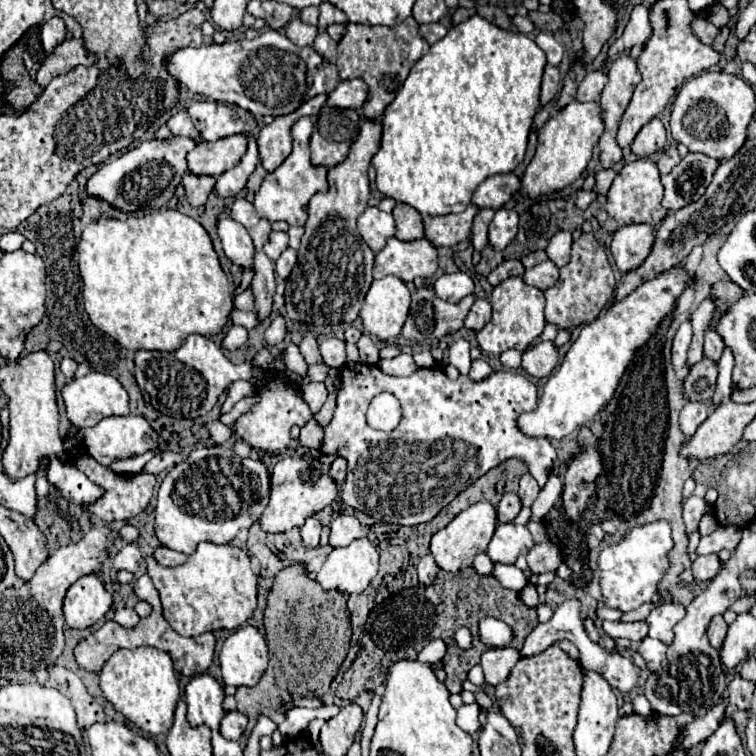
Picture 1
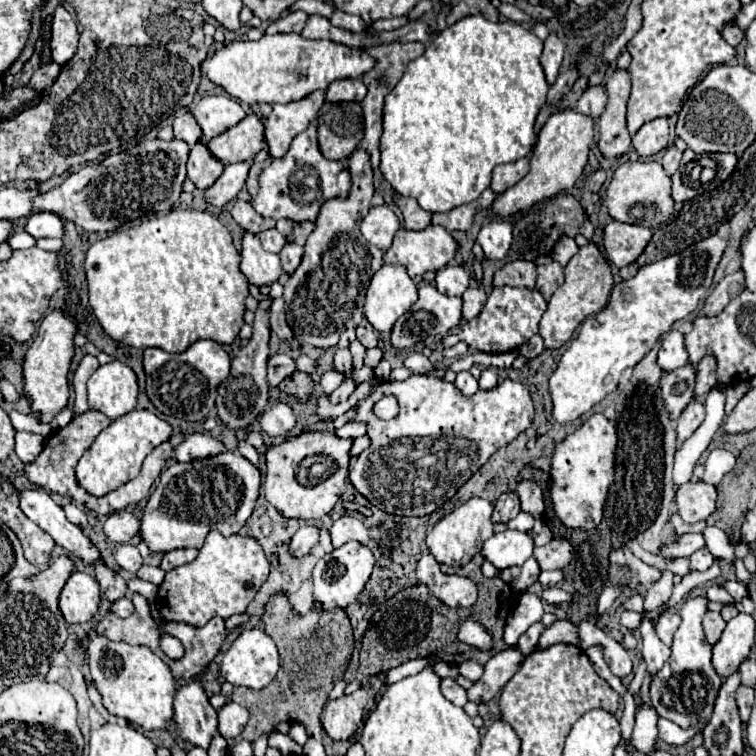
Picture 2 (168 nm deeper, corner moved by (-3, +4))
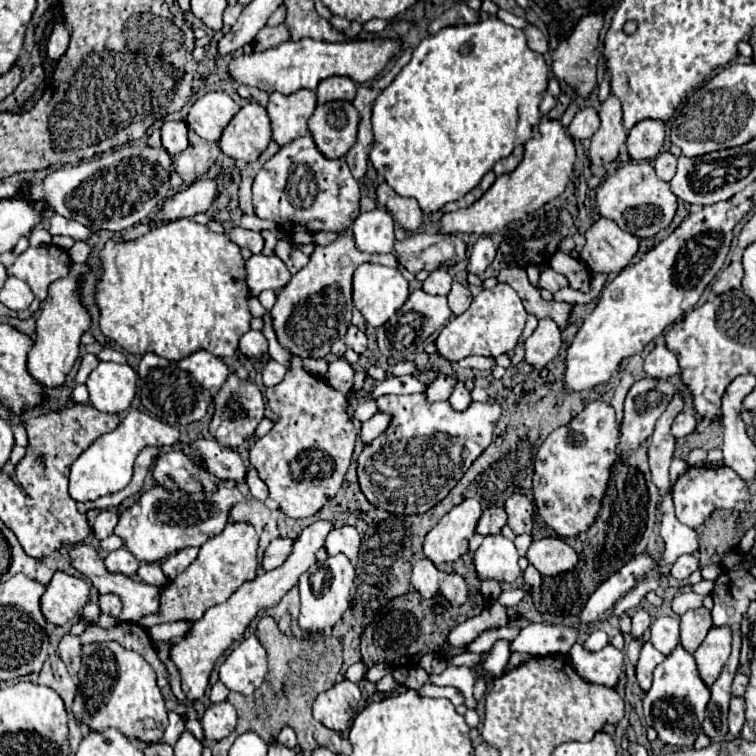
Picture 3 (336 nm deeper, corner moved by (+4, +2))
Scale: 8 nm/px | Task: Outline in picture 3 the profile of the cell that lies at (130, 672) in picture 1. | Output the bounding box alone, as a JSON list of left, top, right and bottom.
[78,642,168,744]

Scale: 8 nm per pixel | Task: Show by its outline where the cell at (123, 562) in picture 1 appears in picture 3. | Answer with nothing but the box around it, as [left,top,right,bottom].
[104,548,140,576]

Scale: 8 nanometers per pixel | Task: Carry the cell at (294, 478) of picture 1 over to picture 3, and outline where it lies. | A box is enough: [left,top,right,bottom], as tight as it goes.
[250,356,358,518]

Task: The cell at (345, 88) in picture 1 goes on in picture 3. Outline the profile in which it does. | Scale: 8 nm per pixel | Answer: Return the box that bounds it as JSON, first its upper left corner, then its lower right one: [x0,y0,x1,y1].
[316,76,356,104]

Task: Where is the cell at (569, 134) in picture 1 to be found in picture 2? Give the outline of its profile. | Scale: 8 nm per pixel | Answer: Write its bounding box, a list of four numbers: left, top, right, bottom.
[493,110,595,216]

